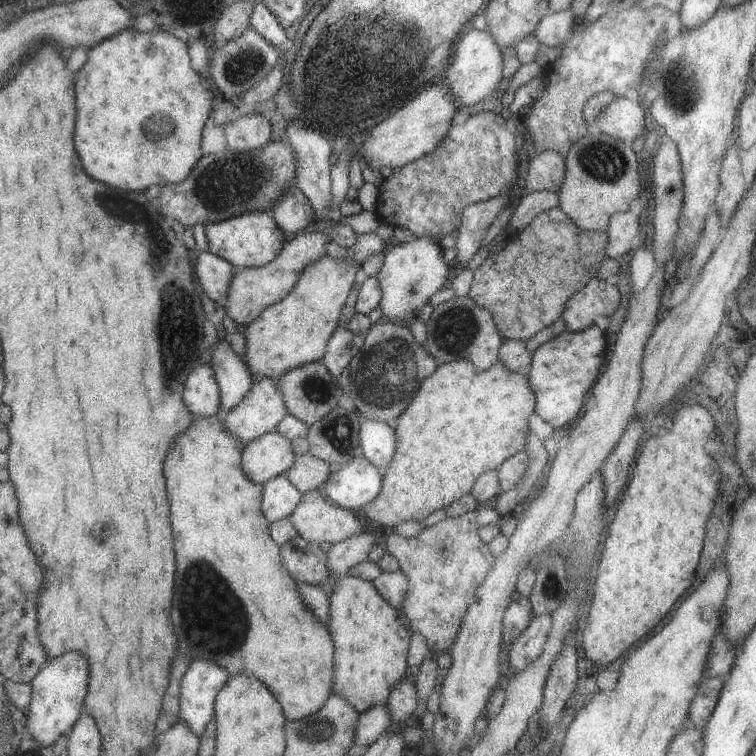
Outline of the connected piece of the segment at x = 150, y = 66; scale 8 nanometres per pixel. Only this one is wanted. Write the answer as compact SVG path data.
M133 28L105 38L87 52L85 64L73 74L75 130L73 146L83 172L111 188L141 192L147 186L179 184L201 154L203 126L211 114L213 92L205 92L199 76L189 68L187 48L167 32L143 34Z

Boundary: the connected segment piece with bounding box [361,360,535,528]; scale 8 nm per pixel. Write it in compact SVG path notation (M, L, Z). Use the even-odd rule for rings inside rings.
M467 360L437 366L431 376L421 380L415 396L397 416L393 428L395 454L383 472L379 494L361 508L363 514L383 528L395 528L403 520L423 522L431 512L447 508L453 500L471 492L473 482L481 472L497 470L499 464L525 448L525 430L529 430L527 416L531 416L531 412L535 412L535 396L527 376L521 372L509 372L497 362L483 372L475 372Z

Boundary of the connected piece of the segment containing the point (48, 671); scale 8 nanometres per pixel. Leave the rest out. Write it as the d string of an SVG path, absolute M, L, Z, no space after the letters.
M65 652L57 658L47 658L37 676L29 682L29 710L25 716L27 736L37 744L49 746L59 736L67 734L83 714L83 696L87 692L87 660L79 652Z

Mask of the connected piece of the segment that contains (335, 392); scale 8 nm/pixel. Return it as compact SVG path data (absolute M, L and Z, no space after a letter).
M311 362L311 364L299 366L299 368L287 370L277 380L273 380L273 384L277 386L277 392L281 394L281 398L285 402L285 410L291 416L295 416L297 420L305 422L307 426L317 422L319 418L327 416L327 412L331 412L337 406L337 400L343 394L343 388L337 386L337 382L331 378L331 374L327 372L327 368L321 362Z

